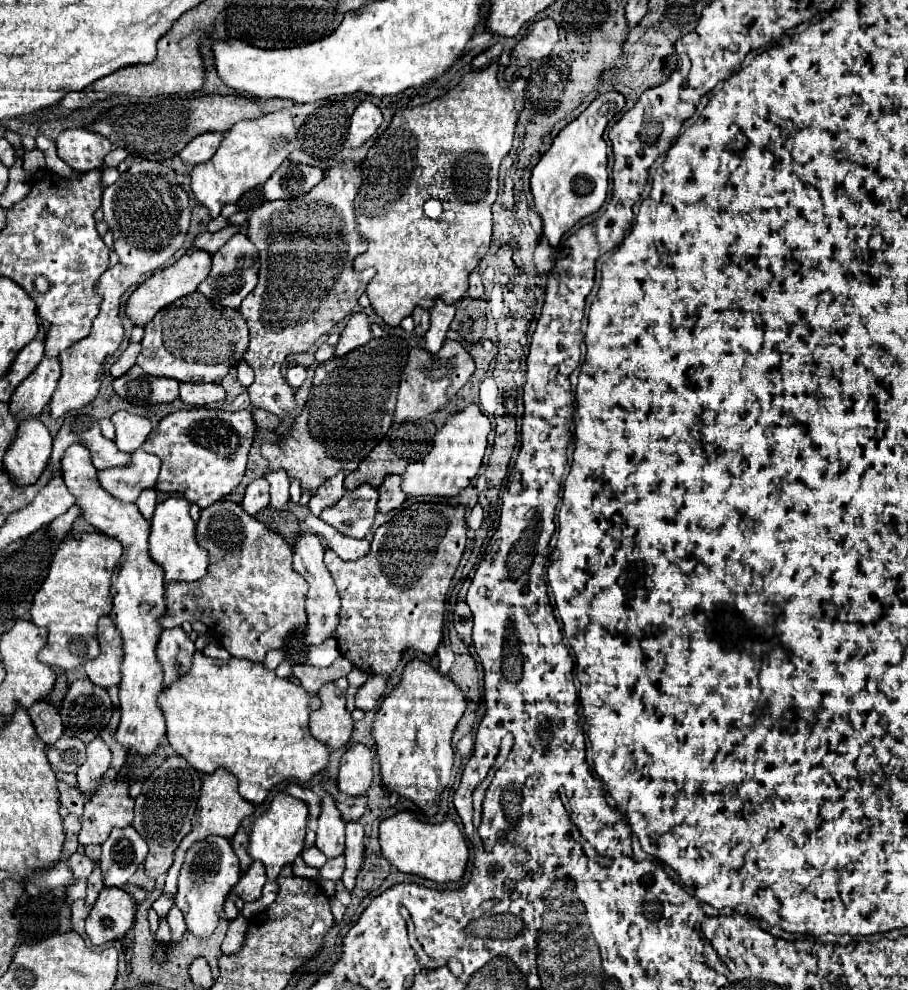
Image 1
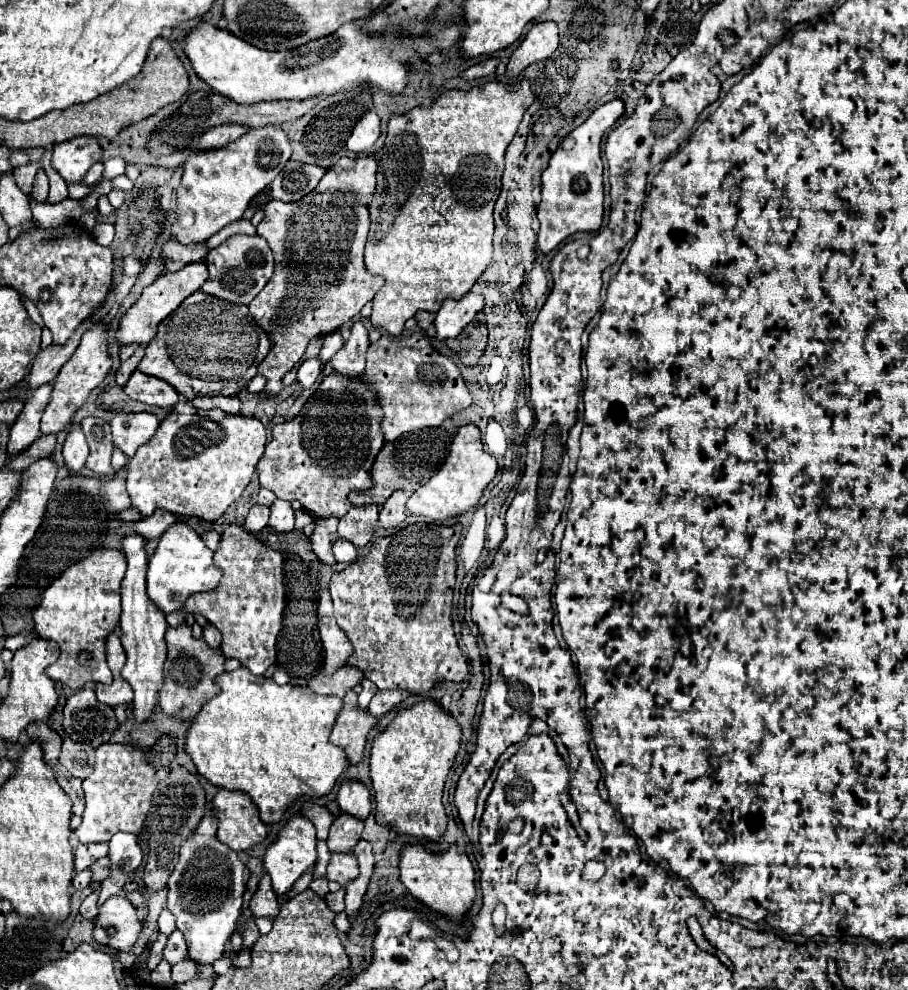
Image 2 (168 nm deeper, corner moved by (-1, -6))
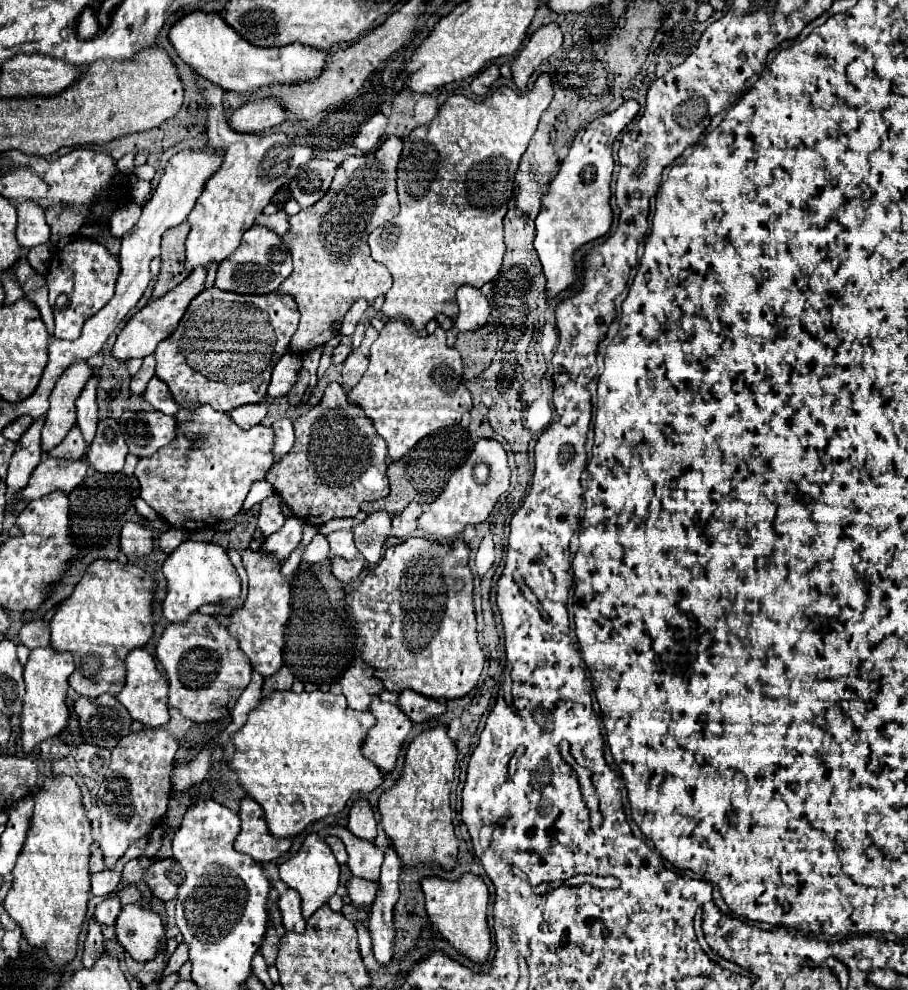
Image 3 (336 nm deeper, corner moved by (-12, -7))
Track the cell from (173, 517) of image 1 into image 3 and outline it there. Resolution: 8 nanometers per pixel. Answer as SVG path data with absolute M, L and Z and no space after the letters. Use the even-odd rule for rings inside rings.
M183 541L163 563L167 577L167 597L163 603L163 615L173 623L185 623L201 605L235 599L241 595L241 579L227 555L227 551L215 543Z

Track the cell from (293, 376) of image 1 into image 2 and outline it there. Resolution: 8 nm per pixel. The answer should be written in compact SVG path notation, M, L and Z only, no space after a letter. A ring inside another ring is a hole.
M310 358L310 360L300 364L300 368L298 368L298 382L302 384L302 388L310 388L316 382L322 366L324 364L318 358Z

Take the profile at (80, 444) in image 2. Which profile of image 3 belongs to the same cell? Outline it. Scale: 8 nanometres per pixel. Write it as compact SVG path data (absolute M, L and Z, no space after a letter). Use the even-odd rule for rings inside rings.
M91 375L87 385L83 387L81 395L77 397L77 427L81 429L85 441L93 441L95 427L97 427L97 401L95 401L95 389L97 389L97 375Z

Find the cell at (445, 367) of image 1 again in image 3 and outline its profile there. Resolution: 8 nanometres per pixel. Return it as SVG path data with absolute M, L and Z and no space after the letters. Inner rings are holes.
M397 319L397 321L387 321L387 325L383 327L383 331L379 333L379 337L377 337L377 341L371 345L371 363L369 363L369 369L365 371L365 375L363 375L363 379L353 387L353 389L349 389L349 403L353 403L353 405L357 405L357 407L361 407L363 409L363 413L373 421L373 427L375 427L375 431L385 439L385 443L387 443L387 457L389 457L389 461L393 463L393 461L399 461L403 455L405 455L405 439L409 437L409 441L413 441L413 443L417 443L419 439L423 439L425 435L429 435L429 433L433 433L433 431L437 431L437 429L441 429L441 427L449 427L449 425L457 425L459 421L461 421L461 415L465 413L465 411L471 411L471 395L469 395L469 391L467 391L467 387L463 385L463 359L461 359L461 355L459 355L459 351L455 349L455 347L447 347L447 337L445 337L445 331L439 327L433 335L427 335L427 337L419 337L419 335L415 335L415 331L405 323L405 321L401 321L401 319Z

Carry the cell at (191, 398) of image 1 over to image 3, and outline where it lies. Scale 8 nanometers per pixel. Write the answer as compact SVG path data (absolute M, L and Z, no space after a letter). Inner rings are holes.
M245 405L241 409L233 409L233 413L229 413L229 417L241 427L241 429L251 429L253 425L259 425L263 421L263 417L267 415L267 407L261 405Z

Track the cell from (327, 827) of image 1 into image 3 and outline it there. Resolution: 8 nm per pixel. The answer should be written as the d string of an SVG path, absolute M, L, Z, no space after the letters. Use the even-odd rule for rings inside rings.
M351 877L347 889L349 889L351 905L369 913L371 905L375 903L375 897L377 897L377 885L373 885L371 881L359 879L359 877Z

